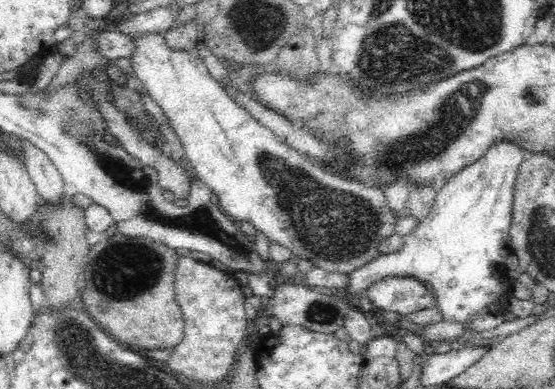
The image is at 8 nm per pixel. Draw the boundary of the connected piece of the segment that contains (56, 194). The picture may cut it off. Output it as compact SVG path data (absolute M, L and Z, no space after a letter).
M22 139L20 155L25 158L25 166L30 179L36 185L36 192L42 201L57 203L63 199L64 181L60 171L49 157L30 141Z

